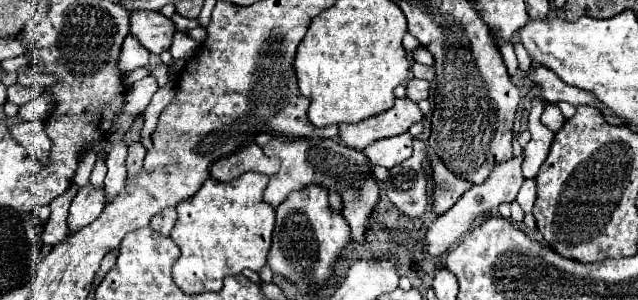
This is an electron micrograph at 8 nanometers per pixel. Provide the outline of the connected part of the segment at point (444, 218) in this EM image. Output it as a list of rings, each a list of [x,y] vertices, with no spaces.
[[[524,151],[522,155],[512,155],[508,161],[502,161],[498,165],[494,165],[494,171],[490,173],[490,177],[482,183],[482,185],[472,185],[472,189],[468,189],[464,193],[464,197],[458,199],[458,203],[448,209],[444,215],[436,217],[434,223],[426,229],[425,243],[427,251],[432,256],[440,256],[446,253],[464,233],[470,231],[470,225],[474,223],[474,219],[486,211],[496,209],[500,203],[512,203],[516,199],[516,193],[524,181],[522,177],[522,161],[524,161]]]

